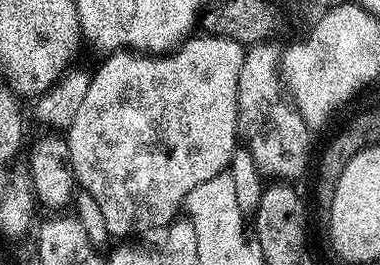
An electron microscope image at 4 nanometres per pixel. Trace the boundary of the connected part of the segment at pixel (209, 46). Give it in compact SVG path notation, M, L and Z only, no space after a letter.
M192 36L179 48L163 56L145 56L139 52L112 52L108 58L95 71L90 74L90 88L86 88L86 96L82 105L78 108L78 116L70 124L66 131L68 147L70 148L70 160L72 171L76 177L80 190L90 192L102 208L102 216L106 216L106 228L109 235L116 240L131 239L131 234L144 234L147 230L159 231L167 227L168 223L177 217L177 210L182 201L188 197L188 193L198 184L204 184L218 174L225 173L232 162L232 153L238 149L238 135L236 132L236 92L238 86L238 68L242 68L245 47L239 42L229 38L217 38L215 36Z

